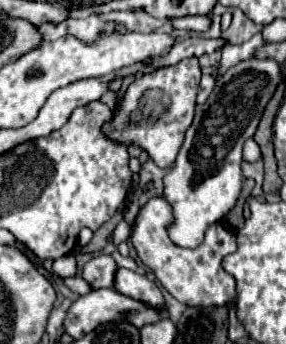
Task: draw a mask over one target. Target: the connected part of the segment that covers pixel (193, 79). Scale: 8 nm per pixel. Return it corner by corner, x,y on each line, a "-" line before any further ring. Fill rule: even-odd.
194,56
194,58
182,60
180,64
158,68
152,74
144,74
142,78
134,80
126,88
126,92
118,94
118,98
116,98
116,110
114,110
112,118
108,122
104,122
104,126
102,126
104,136
110,138
110,140
114,140
114,142
118,142
118,144
126,144
126,146
134,144
140,150
146,150
148,156
154,160
154,164
160,166
160,168
174,166
176,154
178,154
178,150
182,148
182,142
184,142
184,132
190,128
192,118
194,118
196,92
198,92
198,84
200,84
200,74
202,74
200,72
200,64
198,64
198,58
-
148,88
164,88
164,92
170,94
170,98
172,98
168,114
162,120
154,122
154,124
142,120
142,116
136,112
138,98

